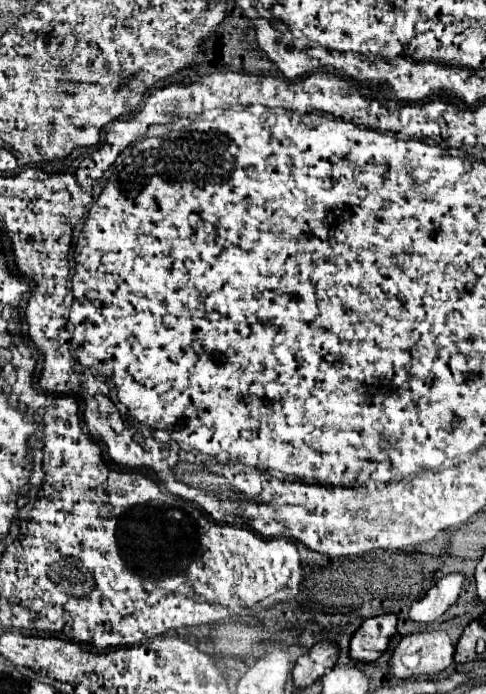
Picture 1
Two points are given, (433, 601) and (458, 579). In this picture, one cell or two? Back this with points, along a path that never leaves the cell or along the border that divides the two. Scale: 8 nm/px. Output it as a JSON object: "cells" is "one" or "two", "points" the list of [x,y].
{"cells":"one","points":[[444,593]]}

